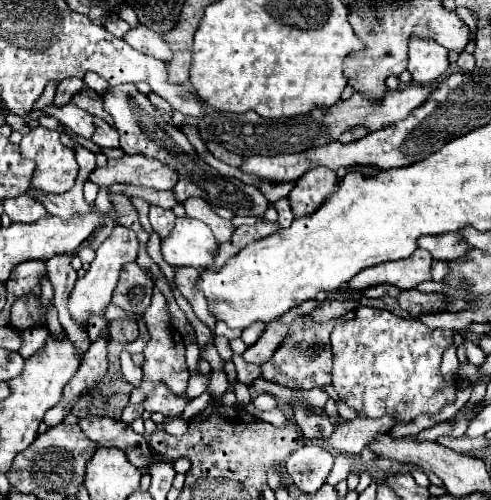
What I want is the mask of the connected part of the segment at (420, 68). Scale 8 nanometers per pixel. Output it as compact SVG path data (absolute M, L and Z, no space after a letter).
M412 37L408 51L408 71L414 83L434 83L448 69L448 49L428 37Z

